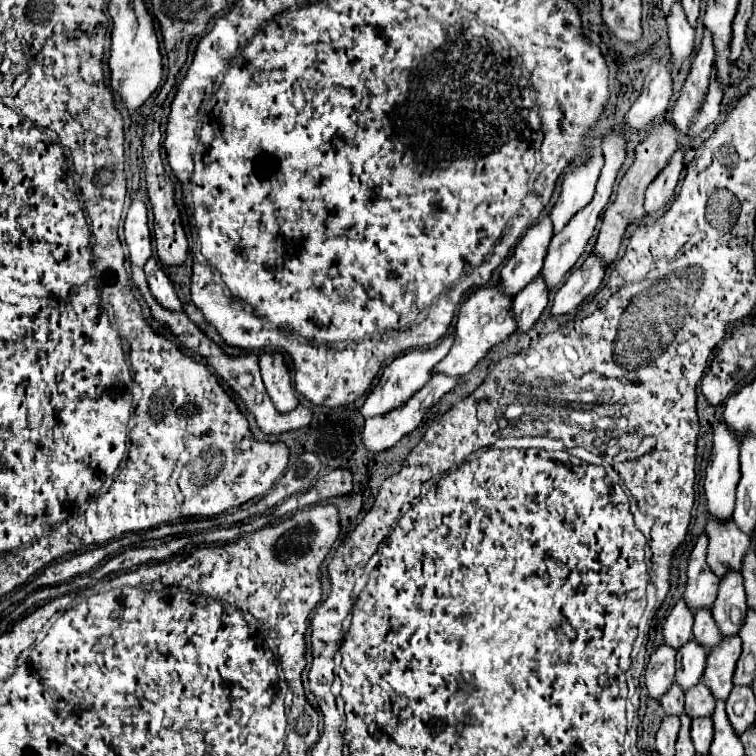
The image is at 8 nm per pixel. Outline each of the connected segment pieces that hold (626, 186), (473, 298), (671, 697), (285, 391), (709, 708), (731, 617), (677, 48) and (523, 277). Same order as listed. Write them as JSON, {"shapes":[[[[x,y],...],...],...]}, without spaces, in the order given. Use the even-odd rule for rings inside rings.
{"shapes":[[[[658,120],[654,122],[646,136],[638,142],[638,146],[634,148],[634,162],[632,166],[626,170],[626,174],[622,176],[620,184],[618,184],[618,190],[616,190],[616,198],[614,202],[610,202],[602,214],[602,226],[600,226],[600,234],[598,234],[598,240],[596,240],[596,252],[600,254],[600,258],[604,262],[614,262],[616,260],[616,254],[618,254],[618,248],[620,248],[620,242],[624,238],[624,232],[626,232],[626,226],[638,218],[644,218],[644,192],[650,184],[650,180],[654,180],[654,176],[664,168],[666,160],[670,160],[674,148],[678,148],[682,140],[682,132],[672,124],[672,122],[666,122],[666,120]]],[[[498,284],[476,288],[468,296],[468,300],[462,302],[460,312],[458,312],[458,322],[456,322],[456,340],[454,340],[448,356],[436,364],[434,372],[446,372],[450,376],[464,376],[466,372],[470,372],[478,364],[480,358],[486,356],[486,352],[494,344],[508,338],[516,330],[516,320],[512,314],[512,300],[514,298],[506,296]],[[482,316],[488,316],[486,324],[480,322]]],[[[674,682],[670,686],[670,692],[666,692],[662,698],[660,698],[660,704],[664,708],[666,714],[674,714],[674,716],[680,716],[684,712],[684,692],[682,688]]],[[[280,352],[260,354],[260,372],[262,372],[266,392],[270,394],[274,406],[280,412],[294,410],[294,404],[298,404],[298,398],[292,390],[290,370],[284,362],[284,356]]],[[[698,682],[694,688],[686,692],[686,714],[690,714],[690,718],[712,716],[714,704],[716,704],[716,698],[712,696],[710,688],[706,688],[706,684],[702,682]]],[[[730,570],[720,580],[720,590],[712,606],[714,620],[724,636],[738,634],[742,620],[746,618],[746,592],[744,592],[744,578],[742,572]]],[[[680,2],[672,4],[666,22],[668,22],[668,36],[670,36],[672,66],[680,70],[682,62],[686,62],[688,56],[694,52],[694,28],[688,24]]],[[[546,216],[540,218],[534,226],[530,226],[526,234],[518,240],[514,254],[502,268],[500,284],[506,294],[510,296],[518,294],[534,276],[538,276],[552,236],[554,236],[554,226],[552,220]]]]}

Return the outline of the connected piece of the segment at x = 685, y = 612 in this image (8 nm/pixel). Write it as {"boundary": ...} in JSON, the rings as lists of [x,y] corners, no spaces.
{"boundary":[[[680,598],[664,624],[666,644],[670,644],[672,648],[680,648],[686,640],[692,638],[692,624],[694,624],[694,614],[690,612],[684,598]]]}

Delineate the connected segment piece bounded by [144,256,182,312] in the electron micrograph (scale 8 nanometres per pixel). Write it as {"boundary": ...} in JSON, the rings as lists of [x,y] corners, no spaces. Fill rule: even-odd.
{"boundary":[[[150,256],[150,260],[144,264],[144,272],[146,272],[146,280],[150,284],[150,290],[154,292],[156,300],[164,306],[164,308],[170,308],[172,312],[180,312],[182,310],[182,304],[176,296],[176,290],[174,290],[174,282],[170,280],[170,276],[166,274],[166,270],[160,266],[158,258]]]}

